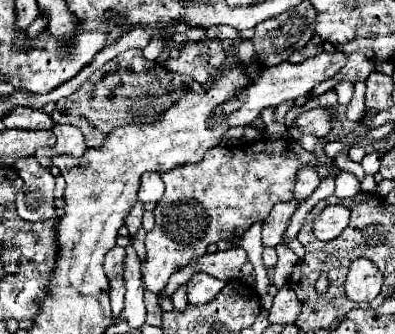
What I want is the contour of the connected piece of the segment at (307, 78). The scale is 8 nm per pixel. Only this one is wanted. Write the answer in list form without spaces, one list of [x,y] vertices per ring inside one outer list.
[[[335,52],[335,54],[319,54],[315,58],[307,58],[305,62],[301,64],[291,64],[291,62],[281,62],[277,66],[271,66],[271,68],[265,68],[261,78],[245,88],[241,88],[235,96],[235,100],[239,102],[239,110],[231,112],[231,114],[225,114],[221,108],[217,108],[211,118],[209,118],[209,126],[211,124],[219,124],[219,122],[227,122],[229,128],[237,128],[237,126],[249,126],[251,122],[255,122],[261,114],[263,108],[275,108],[279,106],[281,102],[285,100],[295,100],[299,96],[305,96],[313,90],[315,84],[335,76],[343,66],[347,64],[347,56],[343,52]]]

